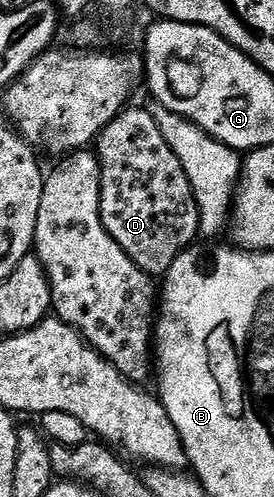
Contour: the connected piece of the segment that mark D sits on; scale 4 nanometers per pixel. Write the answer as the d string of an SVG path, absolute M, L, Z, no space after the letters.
M126 107L97 137L95 152L101 168L99 211L103 227L143 272L164 275L171 263L198 240L201 216L183 163L167 147L159 123L148 108Z

